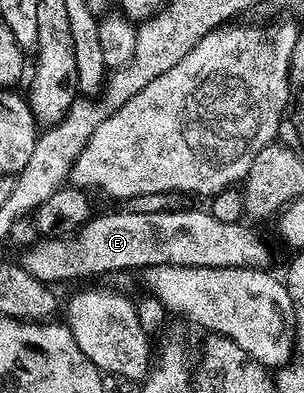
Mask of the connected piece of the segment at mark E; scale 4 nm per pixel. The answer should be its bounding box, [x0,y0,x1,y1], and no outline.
[21,208,271,283]

